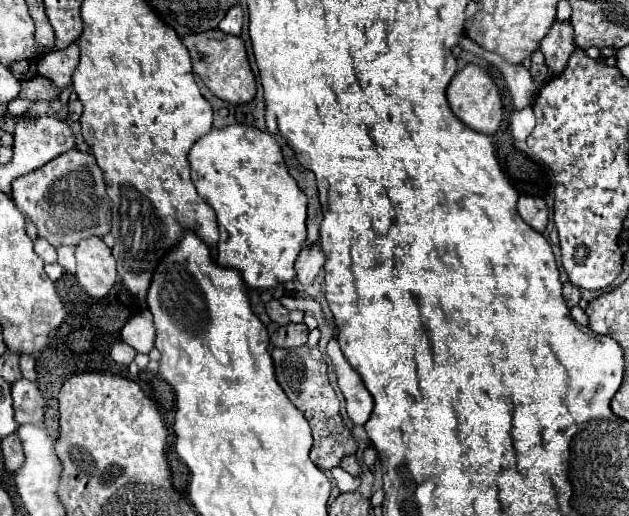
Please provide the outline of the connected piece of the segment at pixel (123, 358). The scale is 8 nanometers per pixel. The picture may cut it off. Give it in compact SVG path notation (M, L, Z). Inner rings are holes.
M116 342L112 348L110 348L110 356L116 364L124 364L124 366L130 366L134 356L136 356L136 350L132 346L128 346L126 342Z

